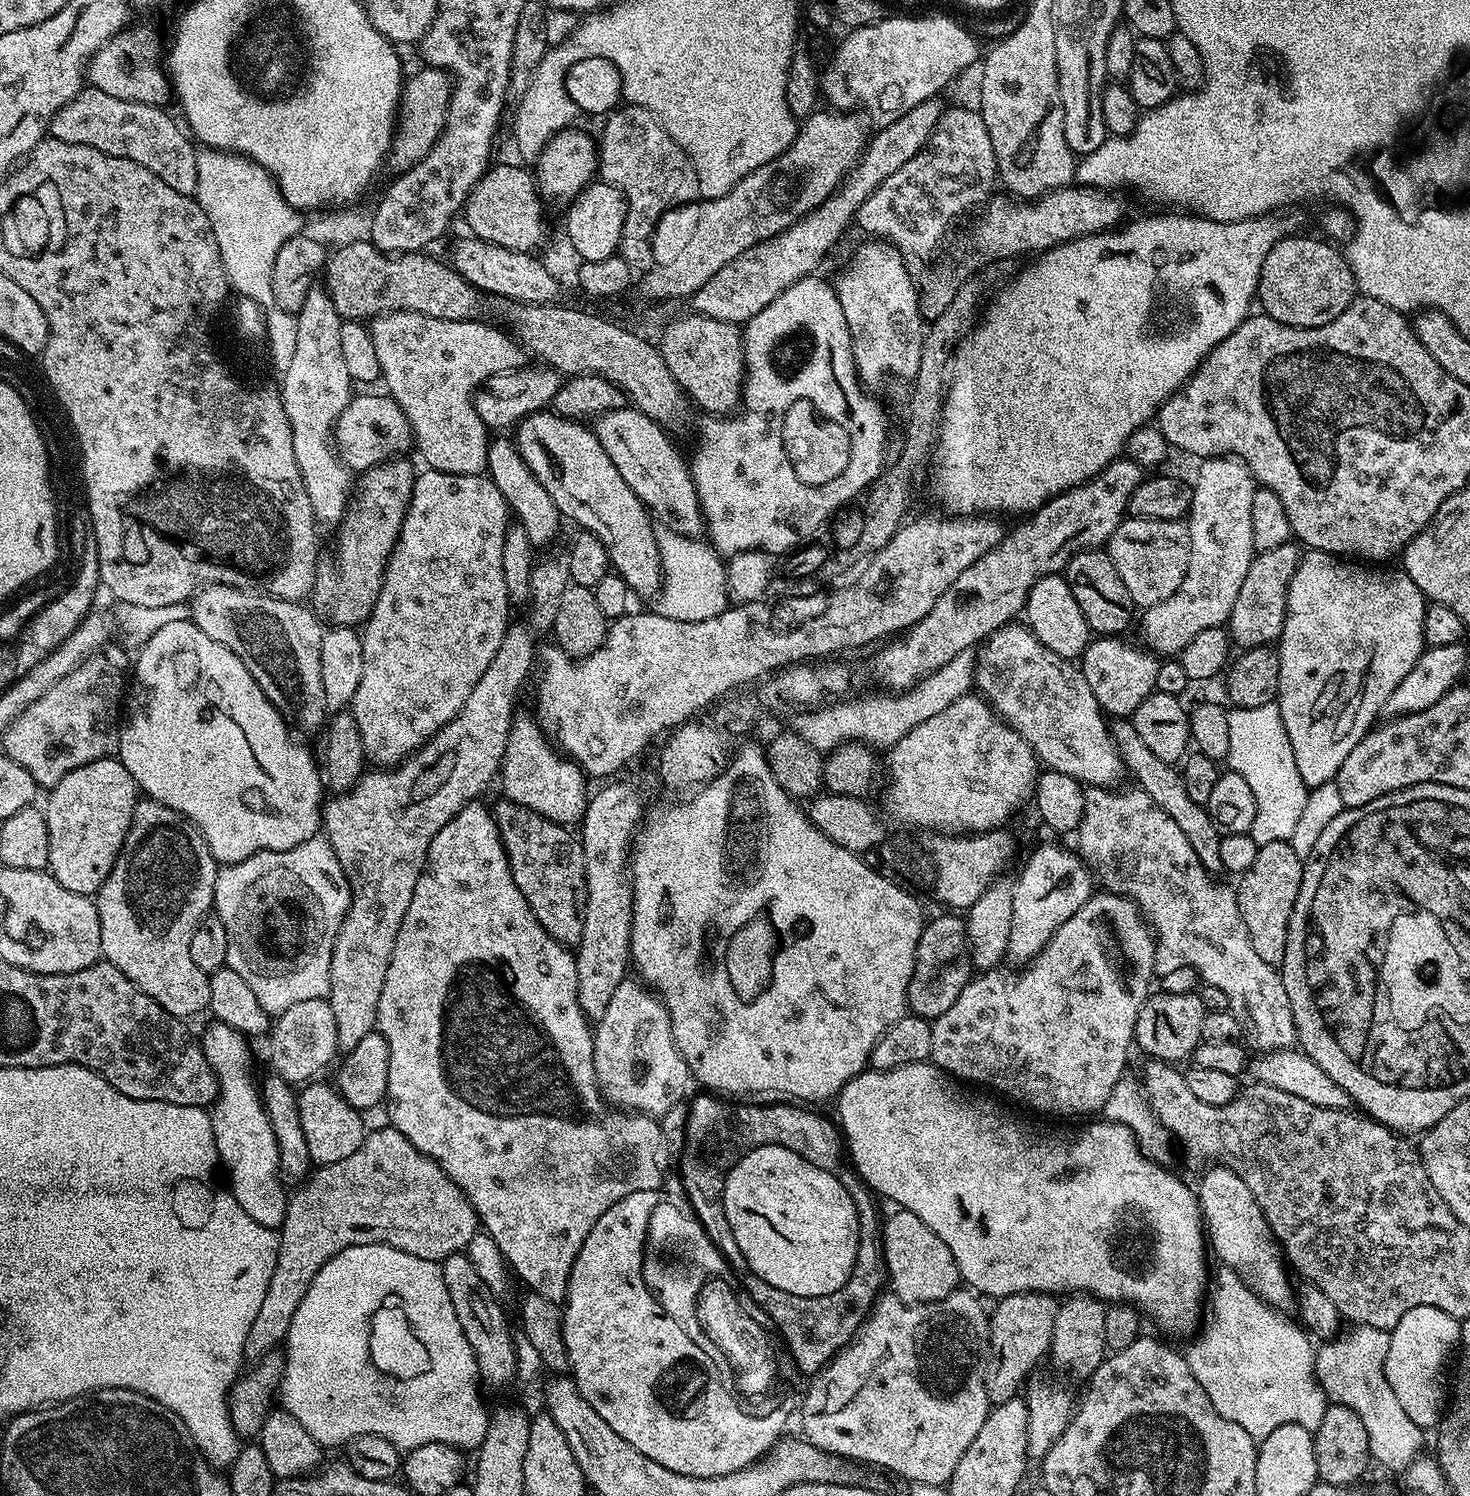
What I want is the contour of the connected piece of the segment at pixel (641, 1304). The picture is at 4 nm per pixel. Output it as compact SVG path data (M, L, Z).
M642 1190L622 1198L622 1202L614 1202L614 1206L610 1206L610 1210L606 1210L606 1214L602 1214L602 1218L594 1222L594 1230L590 1230L586 1242L582 1242L582 1250L578 1250L578 1258L570 1270L568 1298L562 1305L564 1341L570 1375L576 1381L576 1389L582 1394L582 1398L586 1398L590 1406L594 1406L598 1418L602 1418L602 1422L606 1422L606 1426L610 1426L614 1434L626 1438L626 1442L630 1442L630 1446L634 1446L638 1454L654 1458L658 1466L666 1466L666 1470L674 1470L674 1474L686 1474L694 1478L714 1478L730 1474L734 1470L742 1470L747 1464L754 1464L761 1456L771 1452L773 1444L785 1435L784 1427L787 1426L788 1420L793 1419L794 1413L788 1408L780 1408L780 1412L772 1412L768 1420L748 1420L748 1416L744 1416L744 1412L740 1412L740 1408L736 1408L736 1404L732 1404L732 1400L724 1396L724 1388L720 1388L720 1380L716 1380L716 1368L712 1368L712 1364L708 1364L708 1360L700 1356L700 1348L692 1348L692 1344L688 1344L688 1340L680 1336L680 1328L676 1327L673 1319L669 1316L660 1316L660 1312L656 1312L656 1304L648 1300L648 1292L644 1292L644 1284L640 1284L640 1272L636 1272L636 1268L640 1268L640 1236L644 1236L644 1220L651 1220L652 1208L658 1206L661 1199L659 1191Z

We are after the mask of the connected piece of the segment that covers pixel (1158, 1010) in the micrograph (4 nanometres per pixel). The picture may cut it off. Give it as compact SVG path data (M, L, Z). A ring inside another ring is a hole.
M1156 990L1145 1000L1142 1010L1138 1010L1134 1044L1145 1052L1145 1057L1165 1062L1180 1062L1195 1053L1202 1043L1202 1018L1205 1010L1202 998L1196 992L1170 994Z

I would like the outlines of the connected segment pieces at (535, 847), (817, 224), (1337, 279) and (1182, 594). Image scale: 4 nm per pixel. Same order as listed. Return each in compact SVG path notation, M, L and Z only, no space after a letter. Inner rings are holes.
M500 798L496 808L494 804L496 825L508 855L510 874L514 878L514 886L522 890L522 898L530 906L534 918L549 932L559 944L575 946L582 938L582 922L586 922L586 862L584 861L584 845L575 835L572 836L563 824L556 824L550 818L542 818L542 814L534 814L534 810L526 810L526 806L518 806L507 798Z
M933 98L926 102L918 102L910 110L906 110L897 120L883 125L880 132L871 133L865 143L864 152L856 165L844 176L843 182L837 186L835 192L826 198L812 212L806 213L798 222L794 222L786 230L782 230L774 238L766 238L766 242L758 242L750 246L734 262L726 262L706 286L702 286L690 298L691 311L697 316L718 318L718 322L743 326L747 324L758 310L766 310L778 294L782 294L794 282L803 276L813 275L816 267L832 252L832 247L844 236L844 231L853 227L858 210L894 170L906 166L918 150L926 146L936 129L936 123L946 111L943 99Z
M1300 235L1284 236L1274 250L1266 254L1256 287L1258 304L1264 307L1261 308L1263 315L1286 326L1326 326L1326 322L1334 322L1334 318L1338 318L1338 314L1342 314L1342 310L1346 310L1346 306L1356 299L1358 289L1354 274L1348 265L1347 255L1341 249L1339 252L1335 243Z
M1234 455L1210 456L1201 459L1199 464L1192 484L1192 508L1186 517L1186 578L1182 578L1182 586L1178 586L1170 598L1143 609L1138 620L1143 643L1164 658L1175 657L1201 630L1227 625L1230 610L1234 608L1238 590L1256 552L1254 534L1250 531L1250 505L1258 485L1252 471Z

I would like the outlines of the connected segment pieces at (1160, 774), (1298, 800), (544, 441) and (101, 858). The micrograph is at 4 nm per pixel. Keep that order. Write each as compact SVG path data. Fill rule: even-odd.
M1113 719L1110 727L1114 742L1118 746L1118 754L1124 762L1124 767L1127 773L1136 779L1133 781L1142 791L1150 794L1150 798L1154 798L1154 802L1158 802L1158 806L1162 806L1162 810L1166 810L1166 814L1170 814L1170 818L1173 818L1174 822L1181 827L1182 834L1185 834L1186 838L1189 839L1190 846L1194 847L1195 854L1198 855L1199 861L1202 862L1207 872L1223 873L1222 856L1218 854L1222 833L1210 818L1207 807L1194 802L1191 800L1190 794L1186 794L1186 782L1181 769L1162 762L1162 758L1154 758L1154 753L1147 748L1146 742L1142 742L1138 730L1134 730L1131 719Z
M1279 703L1249 708L1232 708L1228 713L1230 722L1230 750L1227 767L1242 774L1250 790L1254 790L1256 813L1251 835L1256 844L1291 841L1298 817L1306 807L1308 787L1298 774L1298 762L1294 762L1294 746L1286 734Z
M552 410L534 412L515 425L514 443L546 494L554 498L561 517L573 520L577 529L594 534L606 546L608 563L615 575L621 576L637 597L655 597L660 591L662 573L653 517L638 494L626 486L614 462L602 450L595 431L584 424L587 423L576 418L557 416Z
M118 758L86 762L86 766L70 770L47 796L48 808L43 809L50 834L47 871L66 886L66 890L95 897L102 882L106 882L130 830L138 803L134 778L130 778L130 770L126 770Z

